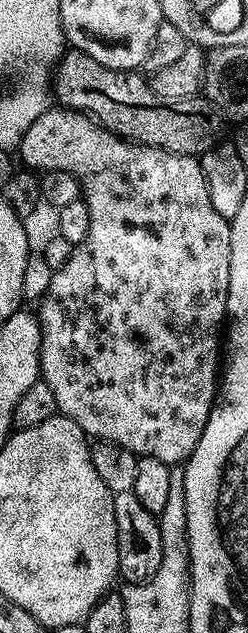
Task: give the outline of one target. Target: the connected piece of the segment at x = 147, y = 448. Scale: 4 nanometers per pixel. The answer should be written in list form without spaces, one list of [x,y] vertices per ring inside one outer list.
[[[67,105],[49,107],[20,139],[18,154],[25,168],[46,171],[65,171],[80,183],[80,193],[90,209],[89,229],[83,243],[75,244],[66,265],[55,268],[48,290],[39,300],[40,321],[40,373],[42,382],[50,385],[54,393],[57,412],[72,419],[85,433],[96,441],[117,443],[130,449],[135,455],[158,457],[169,465],[183,464],[192,456],[202,429],[218,399],[218,372],[222,367],[222,331],[228,314],[228,286],[230,285],[230,237],[232,224],[214,209],[210,201],[210,189],[206,189],[206,177],[200,168],[200,160],[194,155],[179,155],[157,147],[147,147],[121,139],[113,131],[96,122],[91,114]]]

